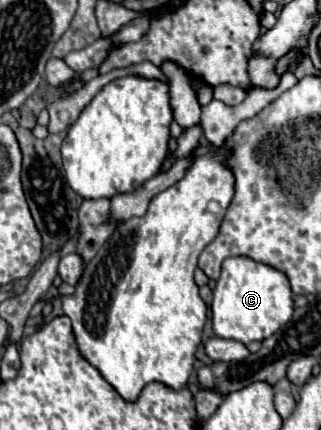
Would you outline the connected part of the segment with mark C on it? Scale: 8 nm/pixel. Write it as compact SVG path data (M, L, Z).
M230 257L222 265L222 275L216 281L212 301L212 327L222 339L242 341L264 341L276 333L294 313L294 295L288 277L270 265L262 265L250 257Z

